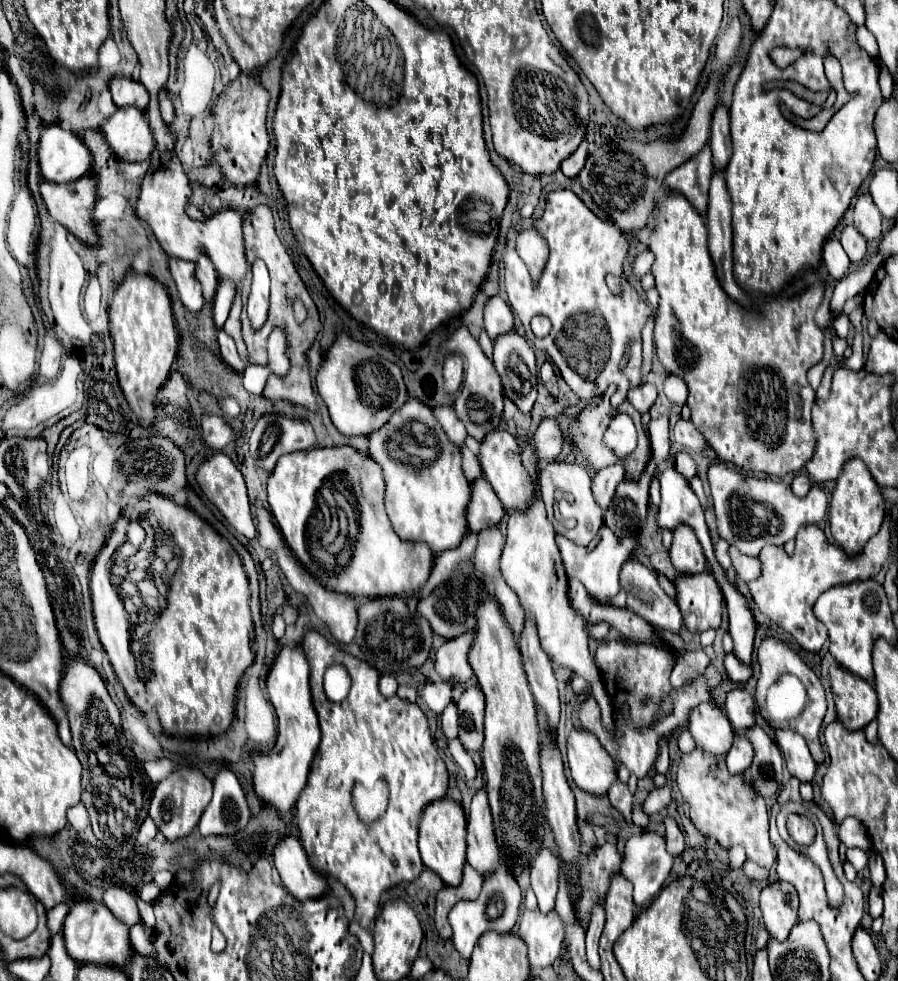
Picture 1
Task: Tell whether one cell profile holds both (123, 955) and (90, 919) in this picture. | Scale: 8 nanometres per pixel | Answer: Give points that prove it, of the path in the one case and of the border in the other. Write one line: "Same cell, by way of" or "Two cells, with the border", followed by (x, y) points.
Same cell, by way of (100, 941)

